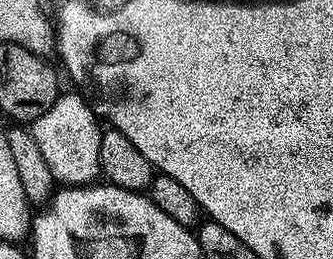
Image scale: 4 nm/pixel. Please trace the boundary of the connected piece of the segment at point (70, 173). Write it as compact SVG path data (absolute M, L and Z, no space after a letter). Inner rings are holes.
M62 92L55 103L51 103L51 107L47 107L47 111L43 111L43 115L39 115L39 119L31 123L35 143L39 143L39 151L47 162L54 182L61 187L92 185L102 176L102 122L92 104L80 92L72 92Z

